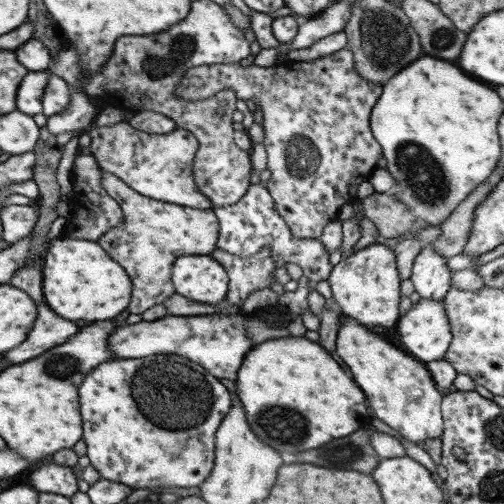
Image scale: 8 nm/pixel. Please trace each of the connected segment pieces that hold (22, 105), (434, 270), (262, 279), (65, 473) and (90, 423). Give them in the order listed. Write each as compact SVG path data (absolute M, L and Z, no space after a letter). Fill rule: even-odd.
M29 71L22 79L16 92L16 110L22 114L34 117L43 113L42 100L44 89L48 84L48 72Z
M430 244L425 245L421 253L415 258L410 280L413 282L415 291L422 299L443 300L451 288L452 270L447 263L448 259L434 250Z
M218 248L210 255L225 268L229 276L226 300L234 306L241 307L251 292L271 286L275 262L268 248L246 258Z
M39 464L30 475L30 485L40 493L71 497L78 492L76 469L64 465Z
M176 354L99 364L80 386L87 456L102 479L138 488L190 488L202 485L215 461L215 434L231 409L230 391L198 363Z

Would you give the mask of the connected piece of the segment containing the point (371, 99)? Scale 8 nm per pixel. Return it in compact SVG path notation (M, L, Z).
M347 46L313 61L288 60L271 67L255 64L242 67L239 62L202 65L188 69L183 76L176 88L179 100L202 101L227 88L235 91L238 100L254 101L260 108L264 116L266 167L271 172L264 185L275 200L278 215L296 238L319 239L324 227L338 220L340 208L356 198L358 186L369 180L378 168L376 162L383 158L370 126L370 114L382 95L382 85L360 78L353 52Z

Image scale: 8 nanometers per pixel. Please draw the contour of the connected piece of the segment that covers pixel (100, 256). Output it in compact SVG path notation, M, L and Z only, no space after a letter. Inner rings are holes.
M60 235L42 256L46 304L68 320L112 320L128 308L132 282L128 273L98 242Z

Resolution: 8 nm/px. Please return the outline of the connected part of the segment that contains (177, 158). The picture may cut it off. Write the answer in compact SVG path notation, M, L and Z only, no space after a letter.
M122 121L113 126L92 126L87 131L92 138L90 151L101 170L115 174L136 192L154 200L193 209L213 208L210 199L199 191L194 182L193 160L199 143L189 130L177 126L166 134L150 134Z

